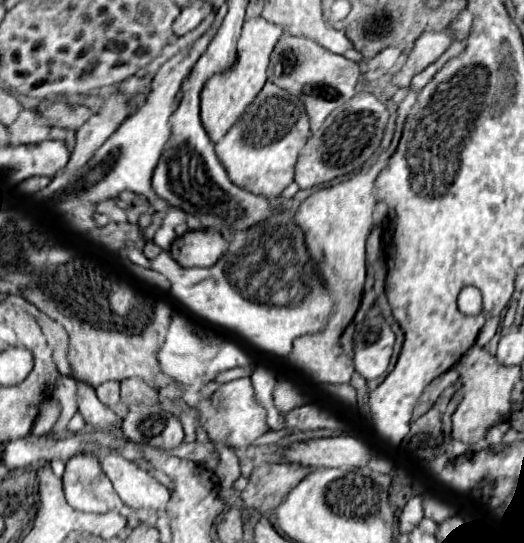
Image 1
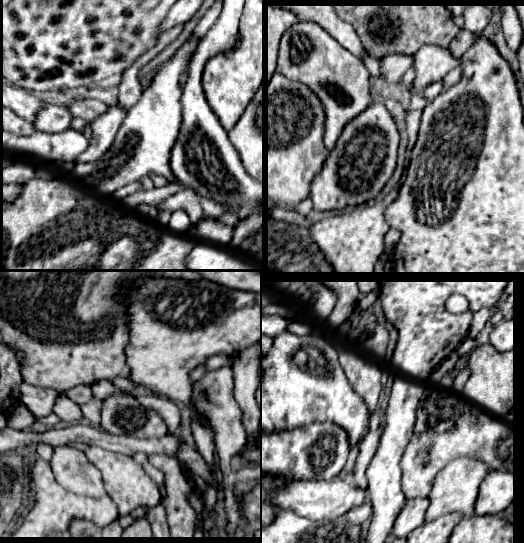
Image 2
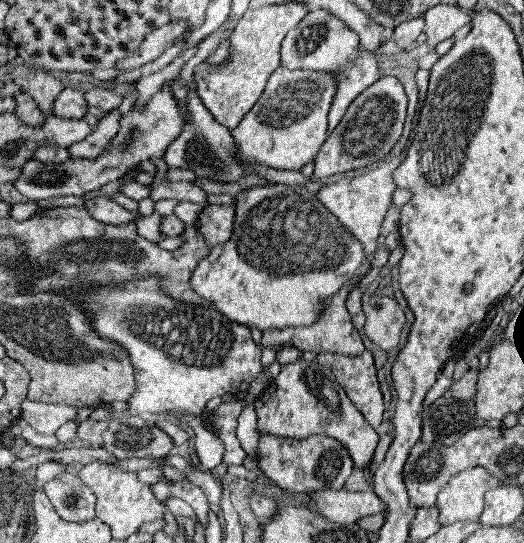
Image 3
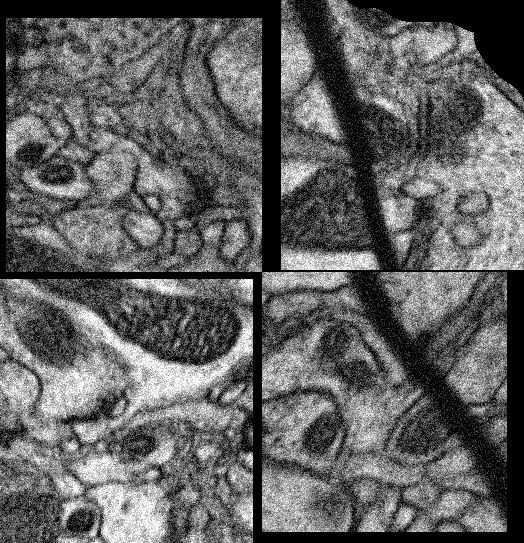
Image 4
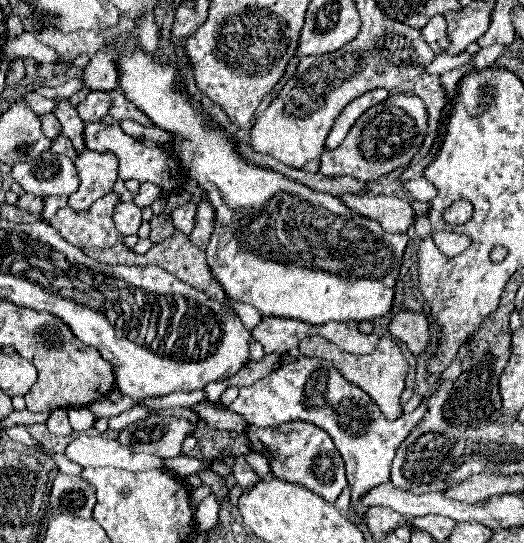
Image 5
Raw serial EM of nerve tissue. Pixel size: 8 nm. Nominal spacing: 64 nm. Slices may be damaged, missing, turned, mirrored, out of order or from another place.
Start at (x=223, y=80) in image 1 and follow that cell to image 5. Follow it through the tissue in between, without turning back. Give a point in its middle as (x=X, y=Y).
(x=243, y=27)

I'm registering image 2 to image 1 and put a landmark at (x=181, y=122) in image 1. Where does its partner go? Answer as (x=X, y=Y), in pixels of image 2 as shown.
(x=188, y=106)

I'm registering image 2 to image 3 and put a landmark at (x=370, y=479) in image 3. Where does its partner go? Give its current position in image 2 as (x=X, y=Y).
(x=361, y=471)

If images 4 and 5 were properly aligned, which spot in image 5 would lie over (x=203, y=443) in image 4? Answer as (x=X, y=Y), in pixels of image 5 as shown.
(x=207, y=442)

